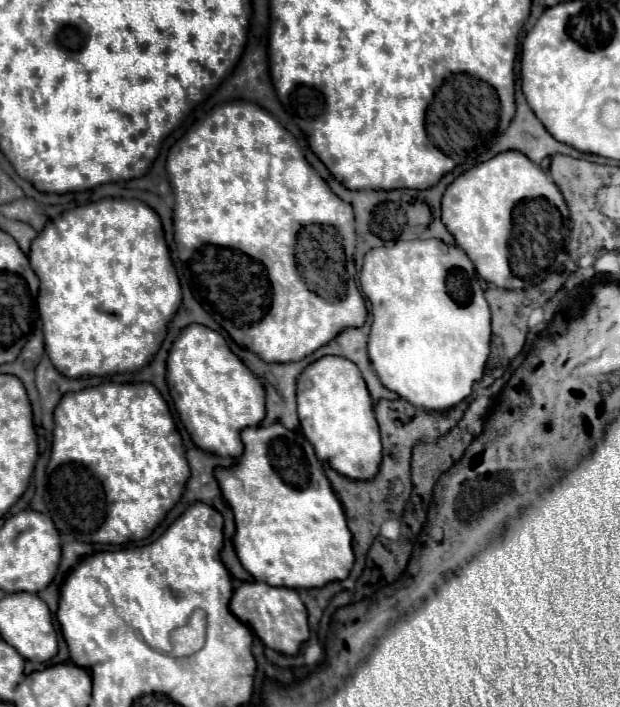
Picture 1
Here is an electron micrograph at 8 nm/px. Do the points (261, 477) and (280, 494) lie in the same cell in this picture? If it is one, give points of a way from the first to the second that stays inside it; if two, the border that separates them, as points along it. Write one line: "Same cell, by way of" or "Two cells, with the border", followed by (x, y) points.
Same cell, by way of (269, 489)

